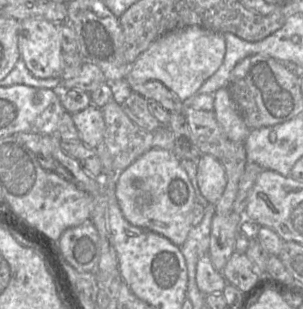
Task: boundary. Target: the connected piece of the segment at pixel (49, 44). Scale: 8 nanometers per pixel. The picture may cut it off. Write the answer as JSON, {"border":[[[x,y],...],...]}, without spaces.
{"border":[[[27,18],[19,22],[18,48],[20,57],[24,61],[27,69],[37,78],[57,78],[62,73],[62,47],[61,47],[61,28],[64,23],[53,23],[42,18]]]}

